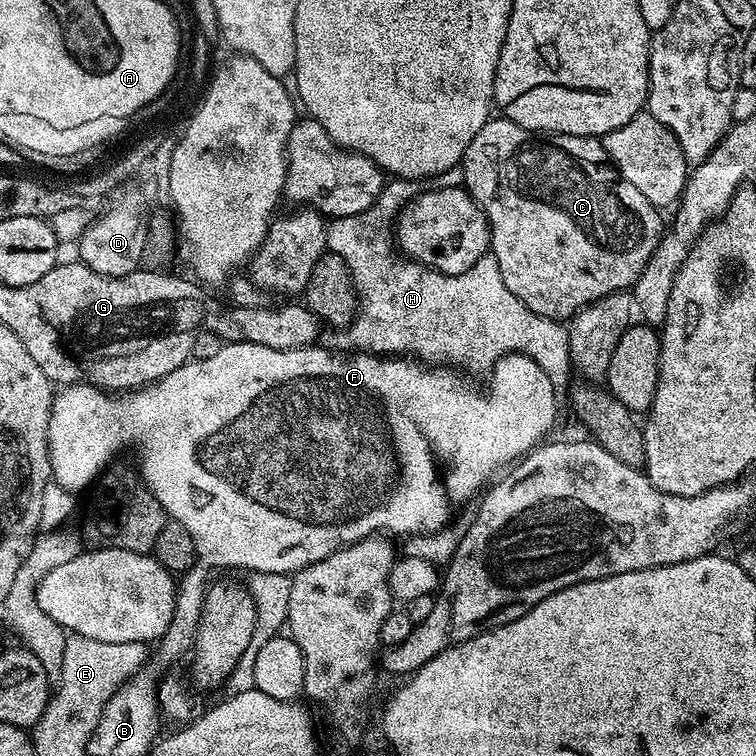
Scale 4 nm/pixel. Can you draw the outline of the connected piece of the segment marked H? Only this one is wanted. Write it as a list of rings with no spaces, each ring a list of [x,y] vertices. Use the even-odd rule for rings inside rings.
[[[460,166],[422,181],[392,178],[385,183],[376,203],[362,214],[333,216],[327,221],[327,251],[346,262],[356,288],[356,317],[346,329],[346,335],[352,339],[351,347],[371,356],[405,356],[432,366],[455,366],[481,373],[511,352],[521,352],[546,370],[557,390],[567,389],[568,372],[573,371],[567,327],[559,320],[534,314],[510,294],[495,258],[487,261],[488,268],[477,267],[474,274],[447,276],[417,261],[401,258],[390,240],[388,245],[384,237],[384,212],[398,214],[421,192],[459,188],[463,183],[464,169]]]

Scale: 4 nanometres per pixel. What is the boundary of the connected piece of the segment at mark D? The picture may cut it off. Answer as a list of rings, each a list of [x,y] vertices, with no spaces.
[[[124,192],[100,217],[93,219],[81,234],[78,241],[80,248],[79,263],[85,264],[90,270],[94,270],[103,276],[110,278],[122,278],[126,274],[137,271],[141,267],[140,259],[146,256],[146,247],[149,239],[149,221],[144,218],[144,204],[140,201],[140,196],[136,192]]]

